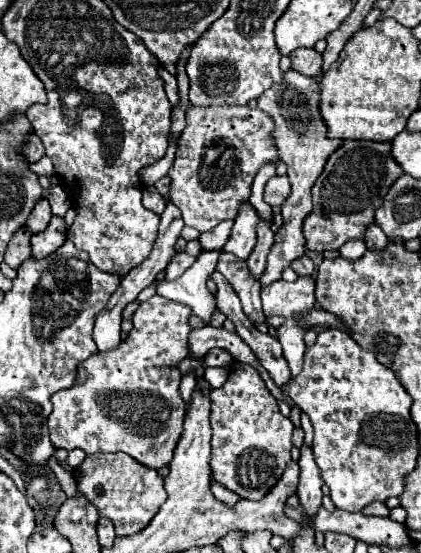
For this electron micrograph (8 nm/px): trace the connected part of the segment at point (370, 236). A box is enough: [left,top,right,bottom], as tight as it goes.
[366,223,388,251]

